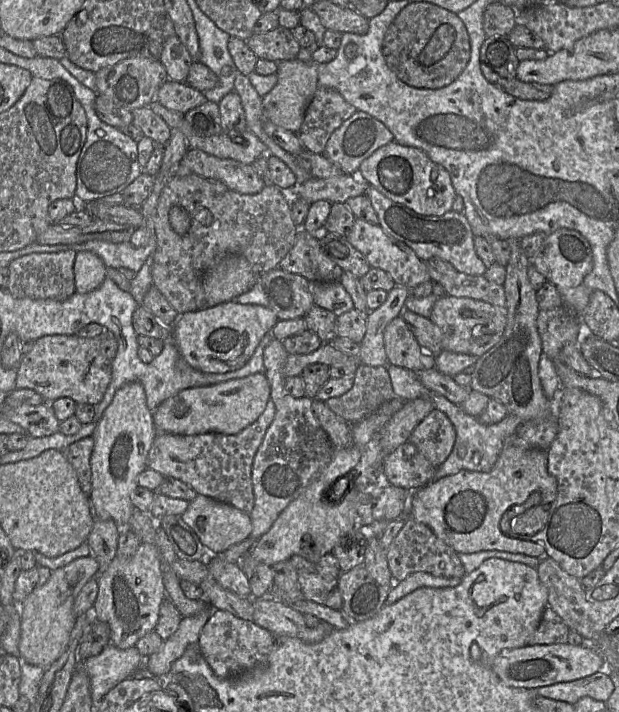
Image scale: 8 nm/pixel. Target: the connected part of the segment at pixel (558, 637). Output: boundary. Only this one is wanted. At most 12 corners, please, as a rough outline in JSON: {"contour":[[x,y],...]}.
{"contour":[[546,606],[528,645],[565,644],[569,628]]}

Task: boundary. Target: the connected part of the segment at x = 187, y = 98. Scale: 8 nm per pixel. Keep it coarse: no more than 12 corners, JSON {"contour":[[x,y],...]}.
{"contour":[[171,79],[156,100],[181,115],[208,101],[200,91]]}

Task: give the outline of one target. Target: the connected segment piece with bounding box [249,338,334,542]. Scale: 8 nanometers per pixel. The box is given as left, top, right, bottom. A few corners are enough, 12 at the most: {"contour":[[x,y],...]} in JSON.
{"contour":[[282,340],[264,350],[275,417],[252,465],[250,539],[326,468],[333,446],[285,388]]}

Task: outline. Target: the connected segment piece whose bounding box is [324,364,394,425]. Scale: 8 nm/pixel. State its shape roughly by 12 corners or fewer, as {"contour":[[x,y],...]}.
{"contour":[[359,364],[351,389],[324,403],[354,425],[393,397],[386,367]]}

